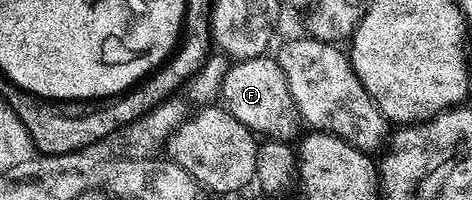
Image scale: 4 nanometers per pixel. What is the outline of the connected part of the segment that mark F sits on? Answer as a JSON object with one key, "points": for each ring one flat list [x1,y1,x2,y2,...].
{"points":[[273,56,234,61,221,79,221,95,221,104,233,117,240,119,240,123,244,123,244,127,248,127,251,133,266,133,262,135,275,141,288,142,293,142,299,136,300,116,297,105,289,90,288,79]]}

